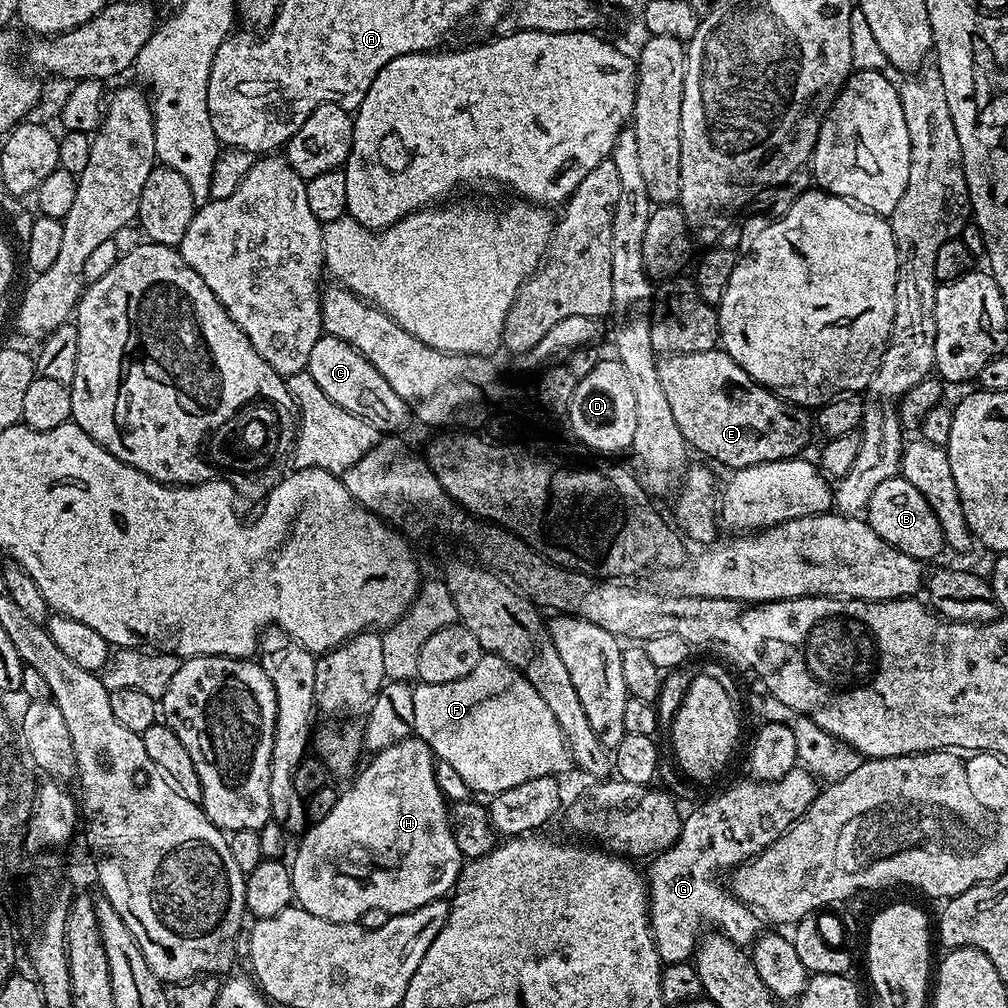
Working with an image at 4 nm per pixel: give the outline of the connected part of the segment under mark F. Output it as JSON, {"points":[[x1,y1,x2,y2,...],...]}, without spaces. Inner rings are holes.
{"points":[[485,654,478,666,474,666,470,674,466,674,466,678,441,684,417,683,412,693,413,733,430,746,436,760,450,762,450,766,458,770,462,782,466,782,466,786,470,786,473,793,485,792,485,797,491,798,502,790,510,790,510,786,522,786,522,782,530,782,530,778,556,776,573,767,568,746,564,743,564,735,558,722,554,722,554,714,550,714,550,706,542,702,538,690,530,686,522,673,509,666,502,658]]}

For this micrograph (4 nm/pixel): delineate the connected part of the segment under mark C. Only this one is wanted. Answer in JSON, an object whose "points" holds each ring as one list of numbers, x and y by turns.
{"points":[[320,335,318,342,314,342,314,347,310,349,310,362,306,370,310,378,318,382,322,394,326,394,330,402,342,406,342,410,350,410,350,414,370,422,375,428,396,434,410,420,406,402,402,402,402,398,394,394,390,382,386,382,386,378,382,378,382,374,378,374,378,370,374,370,374,366,366,362,363,354,354,350,354,346,342,342,342,338]]}

